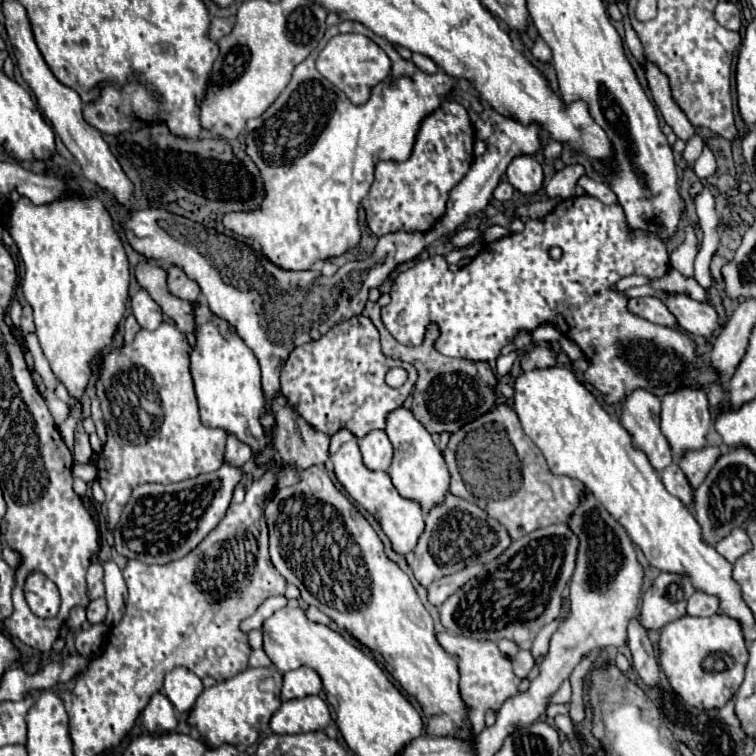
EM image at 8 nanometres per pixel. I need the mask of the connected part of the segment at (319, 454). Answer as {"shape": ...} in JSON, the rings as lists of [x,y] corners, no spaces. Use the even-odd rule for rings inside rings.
{"shape":[[[284,396],[272,402],[276,414],[276,450],[286,466],[306,470],[310,466],[324,466],[328,462],[330,436],[310,428],[292,408],[286,406]]]}

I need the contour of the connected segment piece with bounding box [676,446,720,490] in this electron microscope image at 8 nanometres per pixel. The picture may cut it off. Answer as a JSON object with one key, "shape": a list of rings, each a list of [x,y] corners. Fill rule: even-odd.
{"shape":[[[706,446],[704,450],[692,450],[692,452],[676,458],[676,464],[686,474],[692,490],[696,490],[702,484],[702,480],[706,478],[706,474],[710,472],[714,462],[718,460],[718,456],[720,456],[720,448]]]}

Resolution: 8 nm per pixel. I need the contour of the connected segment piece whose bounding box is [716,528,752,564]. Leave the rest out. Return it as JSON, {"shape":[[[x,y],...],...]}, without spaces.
{"shape":[[[742,528],[732,530],[730,536],[726,536],[722,542],[716,544],[716,552],[722,554],[730,564],[734,564],[736,558],[746,554],[748,550],[752,550],[752,542],[750,542],[748,534]]]}

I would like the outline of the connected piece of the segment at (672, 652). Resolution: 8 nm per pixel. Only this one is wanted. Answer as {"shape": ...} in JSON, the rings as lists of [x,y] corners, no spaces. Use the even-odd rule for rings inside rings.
{"shape":[[[696,590],[688,600],[688,614],[670,622],[660,632],[660,666],[668,676],[672,688],[684,702],[696,708],[722,708],[744,680],[744,668],[748,662],[748,648],[740,622],[726,614],[716,614],[720,600],[712,594]],[[708,616],[708,618],[696,618]]]}

